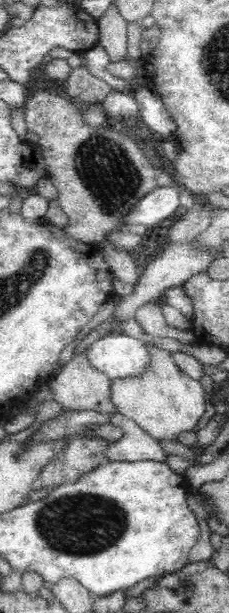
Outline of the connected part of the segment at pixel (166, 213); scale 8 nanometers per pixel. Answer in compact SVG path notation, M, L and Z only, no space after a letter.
M155 186L125 217L123 230L133 225L145 225L149 229L149 225L157 225L163 219L171 217L181 205L179 196L177 186Z

